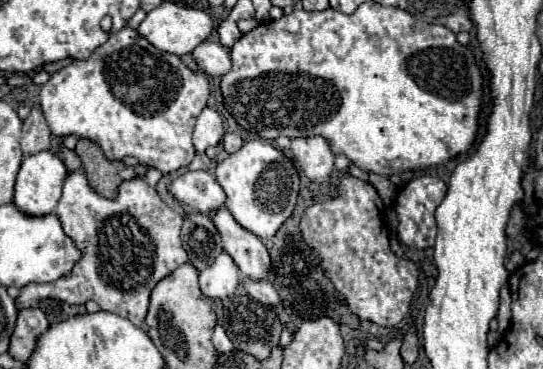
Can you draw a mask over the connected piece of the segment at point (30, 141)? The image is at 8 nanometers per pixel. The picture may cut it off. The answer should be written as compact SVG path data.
M32 106L32 112L22 120L22 152L24 156L50 148L50 128L42 116L40 106Z

